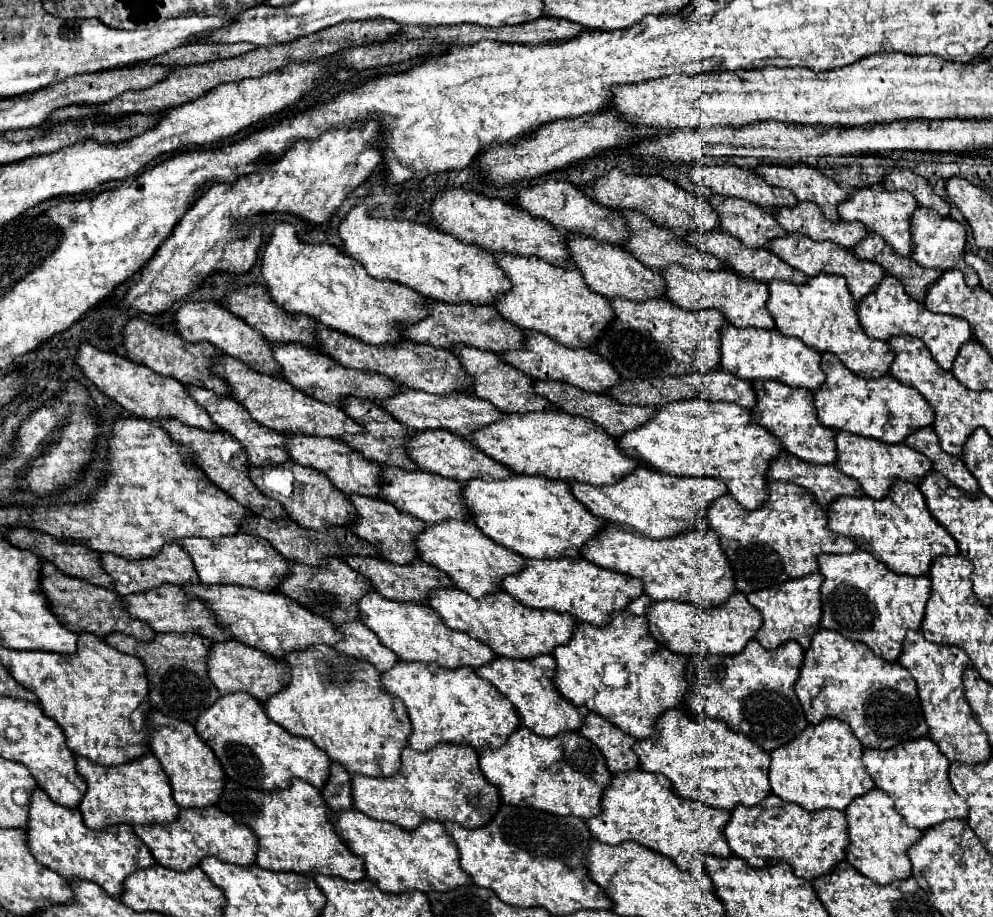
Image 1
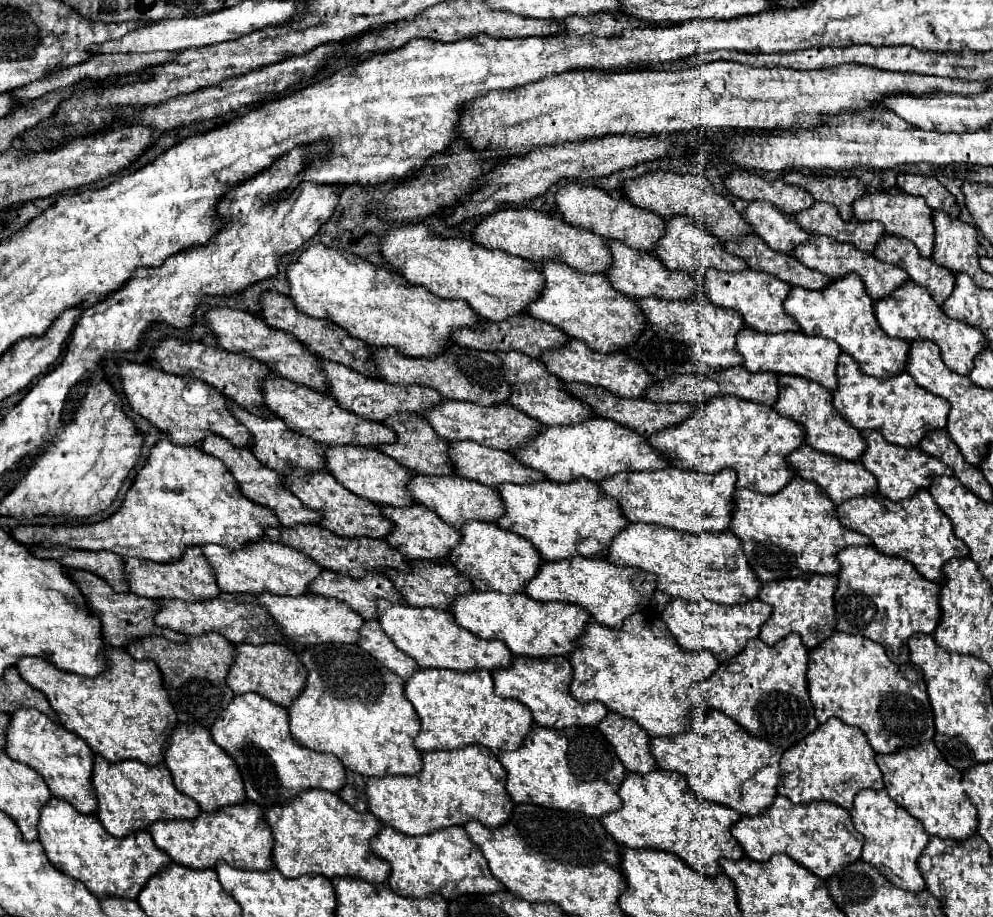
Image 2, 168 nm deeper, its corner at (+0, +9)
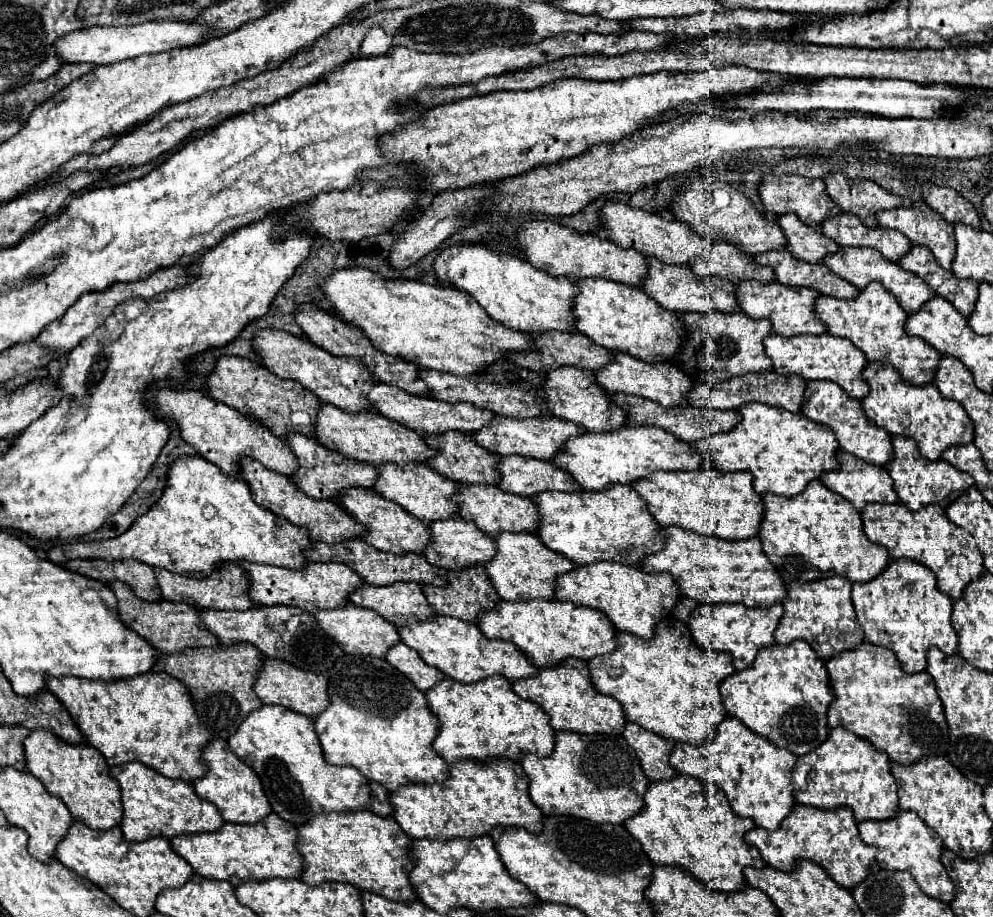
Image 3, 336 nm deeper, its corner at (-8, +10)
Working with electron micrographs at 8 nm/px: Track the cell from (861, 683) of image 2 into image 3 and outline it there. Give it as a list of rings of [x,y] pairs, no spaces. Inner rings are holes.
[[[872,643],[834,655],[826,661],[834,701],[828,707],[828,725],[844,727],[868,739],[878,751],[886,751],[892,761],[910,765],[924,755],[946,755],[948,725],[944,707],[930,673],[902,671],[896,655]]]

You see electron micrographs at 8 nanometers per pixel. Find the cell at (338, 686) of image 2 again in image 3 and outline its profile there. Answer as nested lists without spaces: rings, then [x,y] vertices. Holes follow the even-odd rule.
[[[350,653],[338,657],[328,675],[328,699],[330,705],[314,719],[314,731],[328,763],[352,765],[366,779],[382,783],[388,791],[396,791],[404,783],[434,783],[448,777],[448,763],[432,749],[432,741],[438,733],[438,719],[430,713],[424,693],[386,659]]]

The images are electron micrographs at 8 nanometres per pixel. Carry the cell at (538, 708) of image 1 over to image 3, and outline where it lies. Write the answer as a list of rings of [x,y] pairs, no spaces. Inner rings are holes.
[[[568,659],[568,661],[564,661],[555,667],[544,667],[544,669],[540,669],[534,677],[526,677],[526,679],[512,681],[512,689],[514,689],[514,693],[516,693],[518,697],[538,703],[538,705],[546,711],[546,715],[550,717],[550,725],[552,725],[554,731],[612,733],[612,735],[618,735],[618,733],[622,733],[622,725],[626,723],[620,703],[618,703],[614,697],[600,695],[598,691],[594,691],[592,683],[590,683],[590,673],[588,673],[586,661],[580,661],[580,659]]]

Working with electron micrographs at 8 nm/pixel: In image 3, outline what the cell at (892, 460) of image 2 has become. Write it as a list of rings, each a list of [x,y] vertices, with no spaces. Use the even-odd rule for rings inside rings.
[[[892,435],[892,447],[894,447],[892,459],[884,467],[890,473],[890,477],[894,479],[894,491],[898,495],[898,499],[908,509],[920,509],[922,505],[928,505],[928,503],[946,505],[948,497],[952,501],[952,497],[958,497],[958,493],[964,493],[968,487],[974,485],[974,479],[966,471],[952,467],[948,461],[942,461],[942,459],[930,461],[930,459],[922,457],[918,453],[918,447],[914,445],[914,441],[910,441],[904,435]]]

